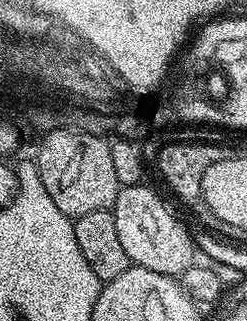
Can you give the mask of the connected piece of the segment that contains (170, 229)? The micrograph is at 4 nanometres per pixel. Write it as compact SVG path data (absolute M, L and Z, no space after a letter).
M143 183L137 185L124 185L120 188L117 199L115 200L115 208L113 212L115 215L115 222L117 223L117 236L121 238L121 248L125 250L125 255L129 255L132 265L140 265L149 271L157 271L161 275L169 275L170 277L174 277L176 279L182 278L183 273L189 270L189 267L197 261L197 250L192 230L187 230L186 227L183 226L177 218L175 218L174 211L171 210L170 207L167 206L166 203L163 202L153 190L146 189L145 186L146 184Z

